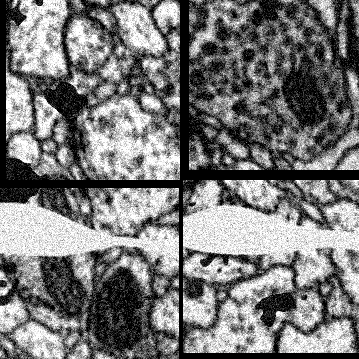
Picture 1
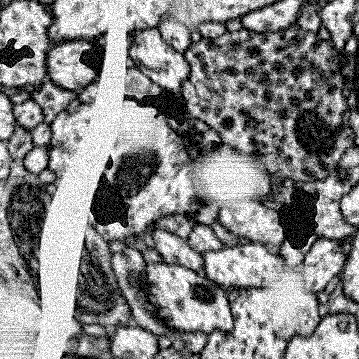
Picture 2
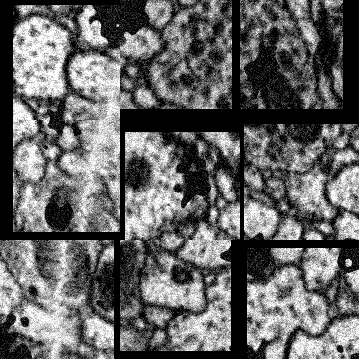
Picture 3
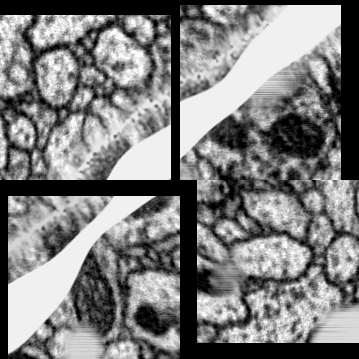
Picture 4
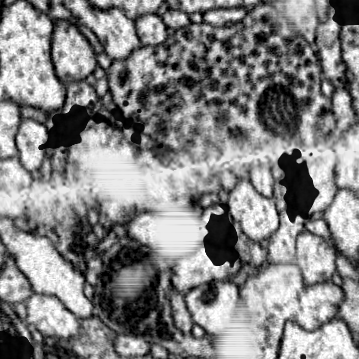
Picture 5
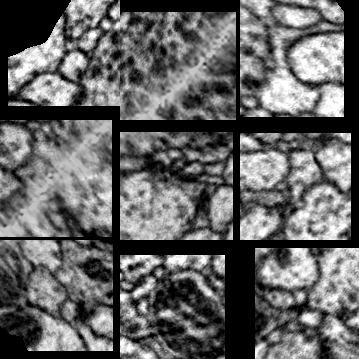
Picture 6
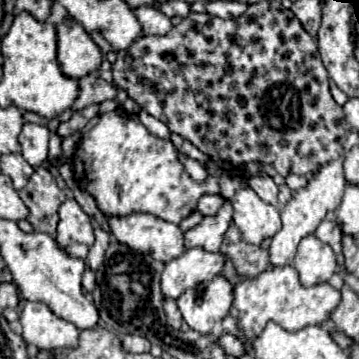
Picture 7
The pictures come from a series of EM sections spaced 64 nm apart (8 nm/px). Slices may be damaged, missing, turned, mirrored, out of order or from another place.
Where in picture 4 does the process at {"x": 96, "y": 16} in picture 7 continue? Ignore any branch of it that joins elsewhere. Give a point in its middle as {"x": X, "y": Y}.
{"x": 118, "y": 57}

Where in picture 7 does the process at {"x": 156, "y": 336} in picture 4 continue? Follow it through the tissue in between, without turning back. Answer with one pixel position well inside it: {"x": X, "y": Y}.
{"x": 203, "y": 308}

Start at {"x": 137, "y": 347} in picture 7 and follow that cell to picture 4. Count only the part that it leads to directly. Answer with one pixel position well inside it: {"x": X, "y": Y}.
{"x": 119, "y": 356}

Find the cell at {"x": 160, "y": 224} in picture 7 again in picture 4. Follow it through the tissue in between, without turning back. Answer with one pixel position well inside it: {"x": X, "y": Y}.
{"x": 204, "y": 240}

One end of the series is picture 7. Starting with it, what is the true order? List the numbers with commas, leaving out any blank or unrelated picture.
7, 5, 6, 1, 3, 2, 4

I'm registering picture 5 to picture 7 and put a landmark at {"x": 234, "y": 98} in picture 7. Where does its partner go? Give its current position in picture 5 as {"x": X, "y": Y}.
{"x": 227, "y": 101}

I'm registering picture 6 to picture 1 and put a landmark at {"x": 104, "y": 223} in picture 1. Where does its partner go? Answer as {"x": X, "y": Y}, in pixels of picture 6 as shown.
{"x": 134, "y": 271}

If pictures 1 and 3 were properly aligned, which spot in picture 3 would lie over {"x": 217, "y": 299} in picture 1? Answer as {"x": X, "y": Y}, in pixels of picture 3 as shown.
{"x": 207, "y": 286}

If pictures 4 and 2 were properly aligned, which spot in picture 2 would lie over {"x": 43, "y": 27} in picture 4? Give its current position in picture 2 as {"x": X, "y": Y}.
{"x": 60, "y": 25}

